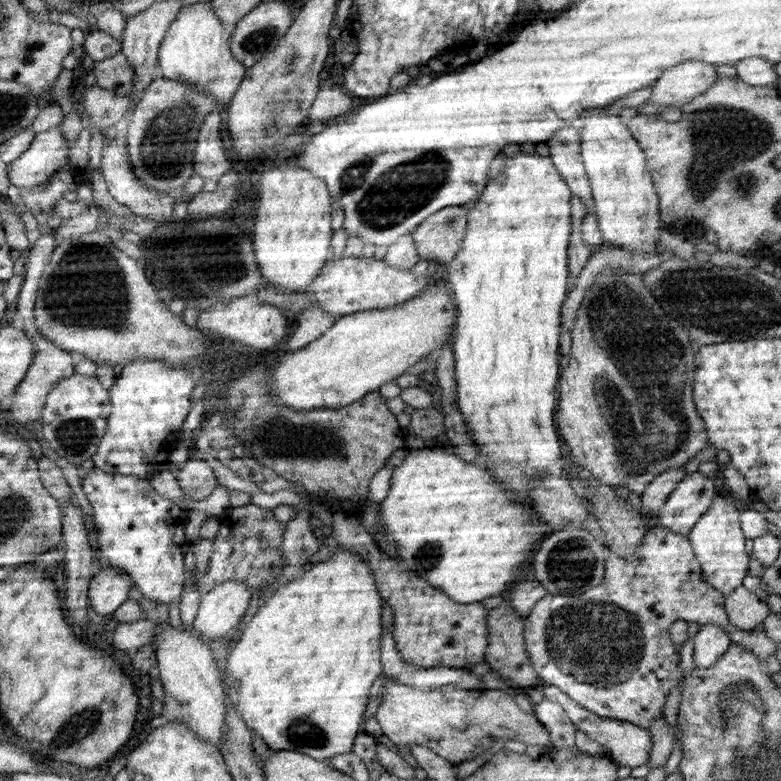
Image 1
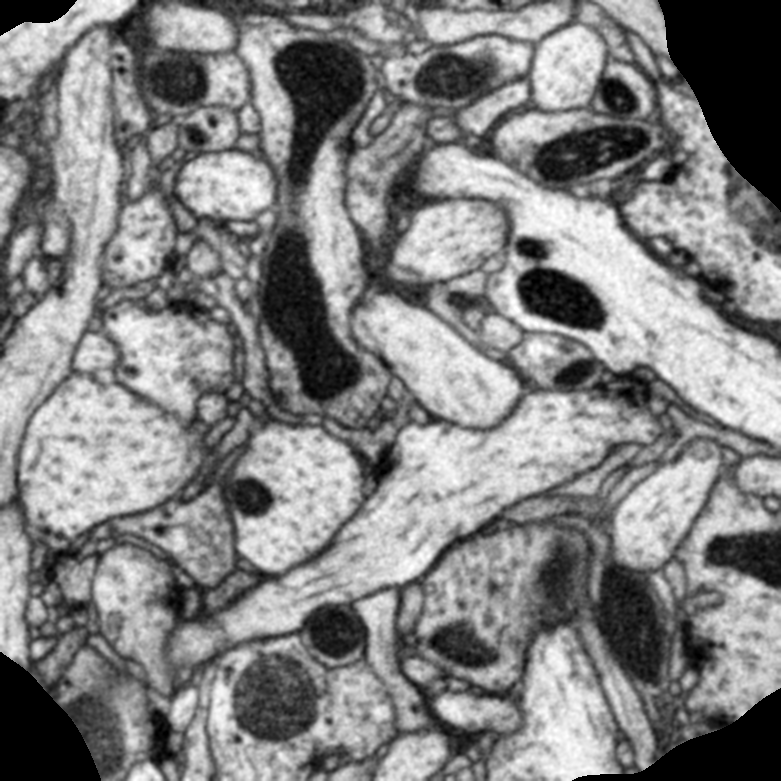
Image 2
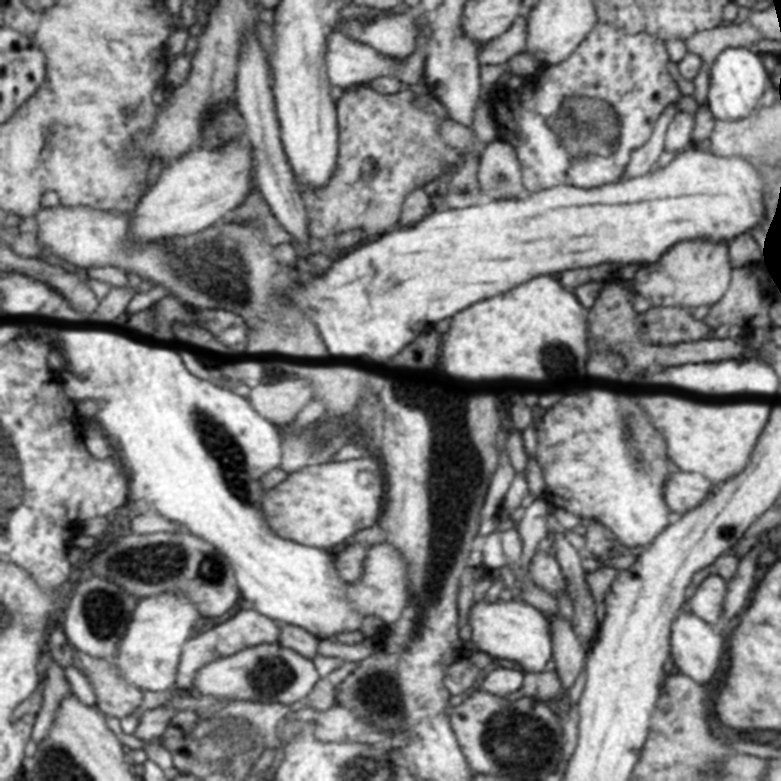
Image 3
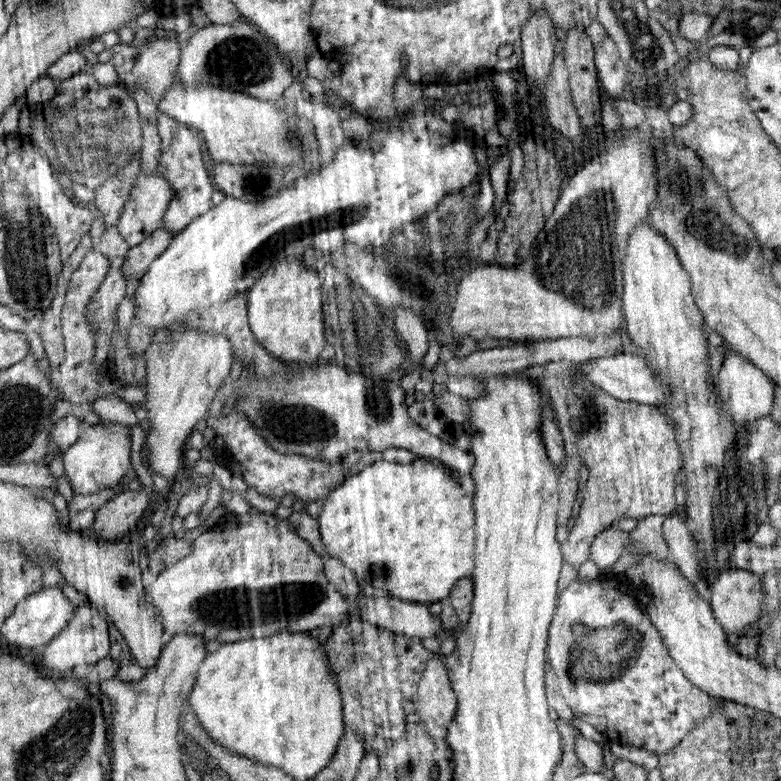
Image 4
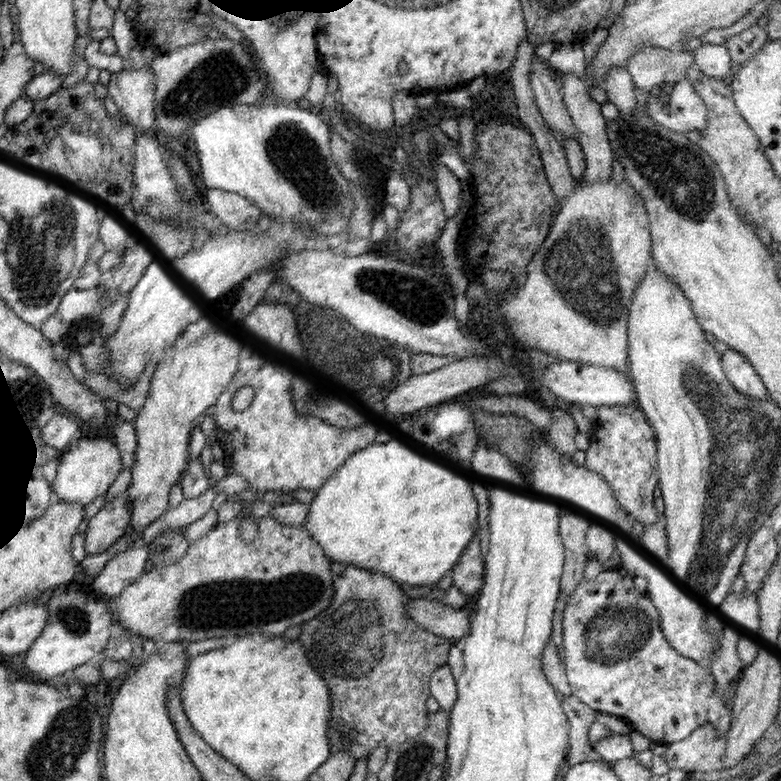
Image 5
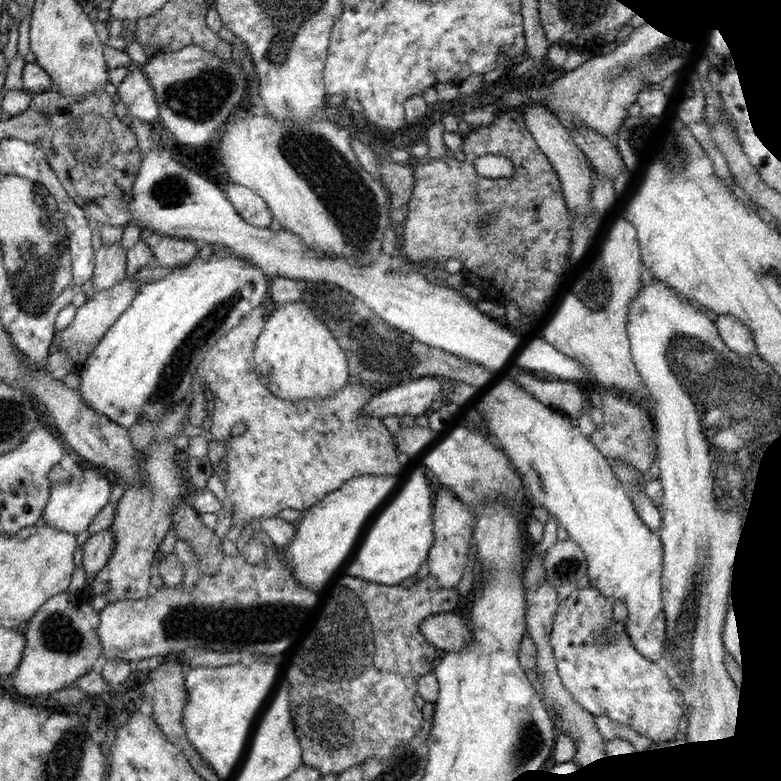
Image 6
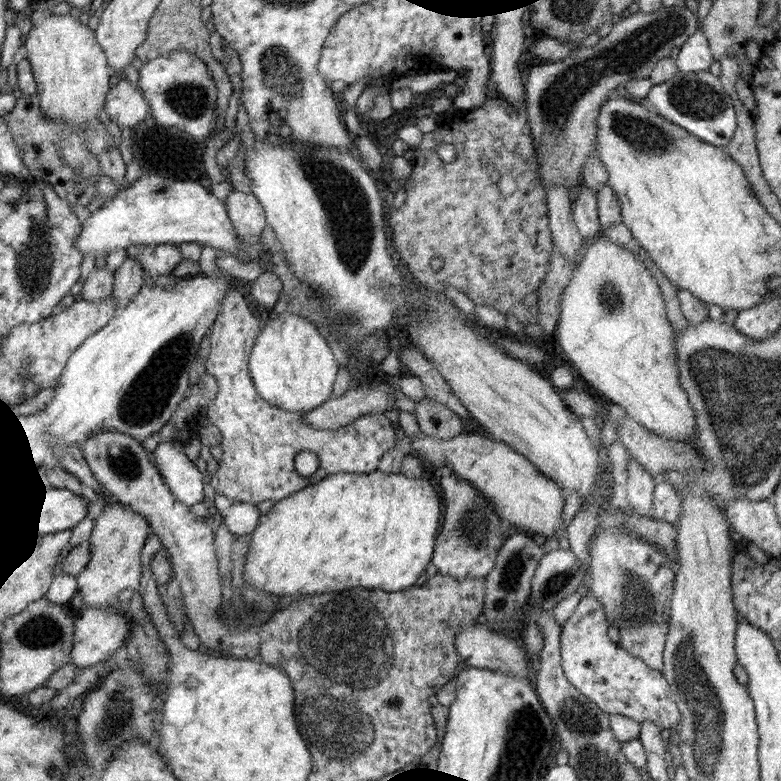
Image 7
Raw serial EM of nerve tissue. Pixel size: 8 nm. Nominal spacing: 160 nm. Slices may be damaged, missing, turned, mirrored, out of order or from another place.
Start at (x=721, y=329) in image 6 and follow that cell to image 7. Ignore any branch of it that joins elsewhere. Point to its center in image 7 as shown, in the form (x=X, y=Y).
(x=761, y=322)

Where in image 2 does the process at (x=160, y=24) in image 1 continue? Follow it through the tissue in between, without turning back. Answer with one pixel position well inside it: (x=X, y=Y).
(x=536, y=21)

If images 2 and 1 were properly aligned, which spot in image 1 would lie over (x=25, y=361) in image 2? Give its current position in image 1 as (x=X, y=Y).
(x=181, y=692)

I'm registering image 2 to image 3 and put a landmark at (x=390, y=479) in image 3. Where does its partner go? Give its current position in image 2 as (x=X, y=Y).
(x=366, y=291)

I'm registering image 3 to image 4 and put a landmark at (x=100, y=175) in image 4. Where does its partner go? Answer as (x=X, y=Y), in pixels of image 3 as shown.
(x=259, y=722)

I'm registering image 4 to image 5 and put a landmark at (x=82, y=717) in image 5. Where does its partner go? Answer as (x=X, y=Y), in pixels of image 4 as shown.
(x=79, y=722)

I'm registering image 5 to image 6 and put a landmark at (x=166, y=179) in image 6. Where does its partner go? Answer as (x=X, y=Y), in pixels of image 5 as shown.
(x=151, y=191)

